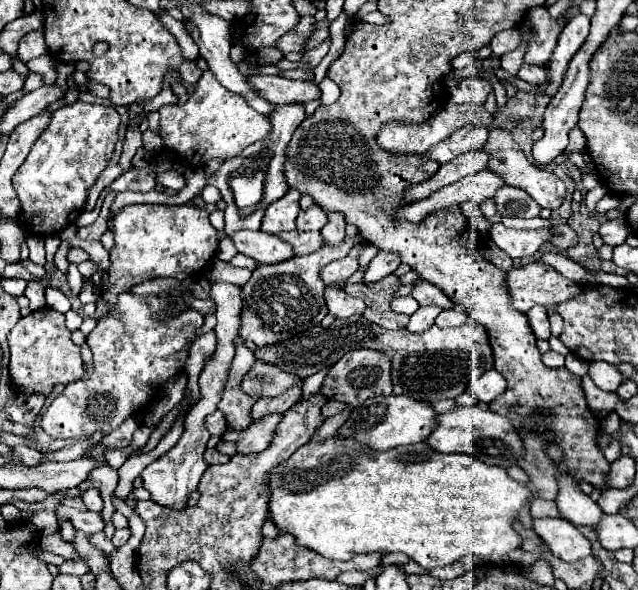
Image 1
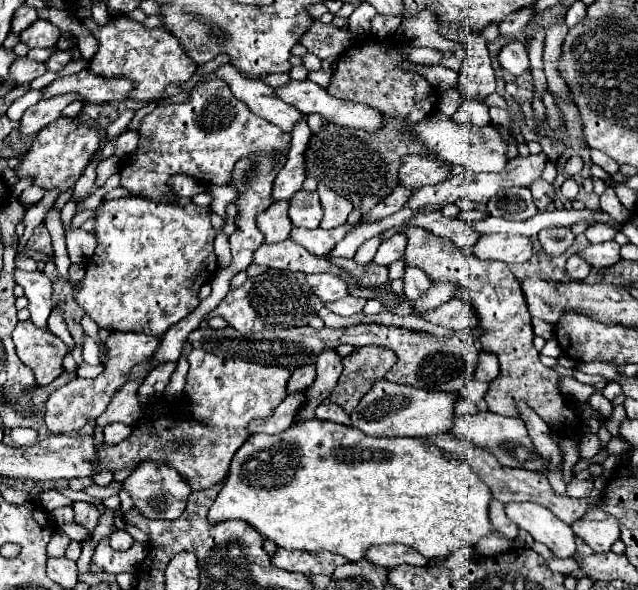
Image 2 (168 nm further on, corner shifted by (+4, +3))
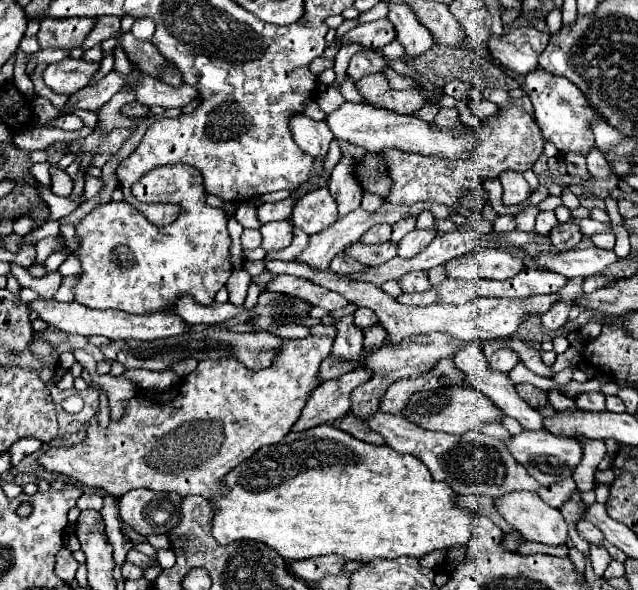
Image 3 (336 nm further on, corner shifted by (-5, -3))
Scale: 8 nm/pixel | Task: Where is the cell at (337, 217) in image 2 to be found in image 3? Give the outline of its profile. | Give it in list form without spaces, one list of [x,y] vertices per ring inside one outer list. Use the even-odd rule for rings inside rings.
[[[343,156],[339,164],[333,168],[331,178],[329,178],[329,192],[337,200],[339,208],[339,218],[347,216],[361,204],[361,194],[363,188],[359,180],[355,178],[355,158]]]

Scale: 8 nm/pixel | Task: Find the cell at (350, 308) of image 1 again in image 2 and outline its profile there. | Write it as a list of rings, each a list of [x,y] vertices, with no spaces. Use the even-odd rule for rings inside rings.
[[[348,294],[346,298],[342,300],[336,300],[336,302],[326,302],[326,308],[338,316],[352,316],[352,314],[358,314],[362,312],[366,304],[366,298],[356,298],[352,294]]]

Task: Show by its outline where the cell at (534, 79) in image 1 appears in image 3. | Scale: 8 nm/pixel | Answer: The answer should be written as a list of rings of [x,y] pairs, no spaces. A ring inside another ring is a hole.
[[[515,28],[501,36],[491,36],[489,50],[511,70],[527,74],[531,68],[537,66],[537,58],[545,50],[547,42],[547,32],[539,32],[535,28]]]

